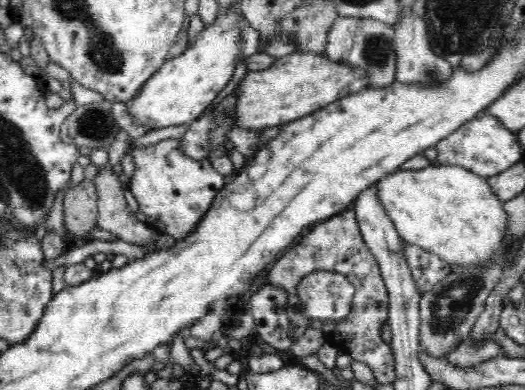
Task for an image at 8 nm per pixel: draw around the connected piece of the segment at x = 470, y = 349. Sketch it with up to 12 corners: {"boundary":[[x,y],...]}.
{"boundary":[[471,335],[445,359],[466,368],[485,363],[493,357],[507,357],[499,345],[490,341],[473,346]]}

